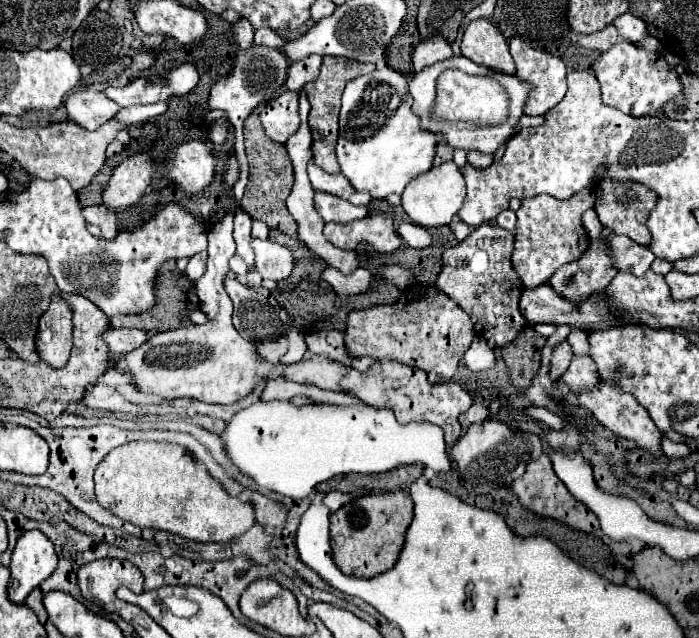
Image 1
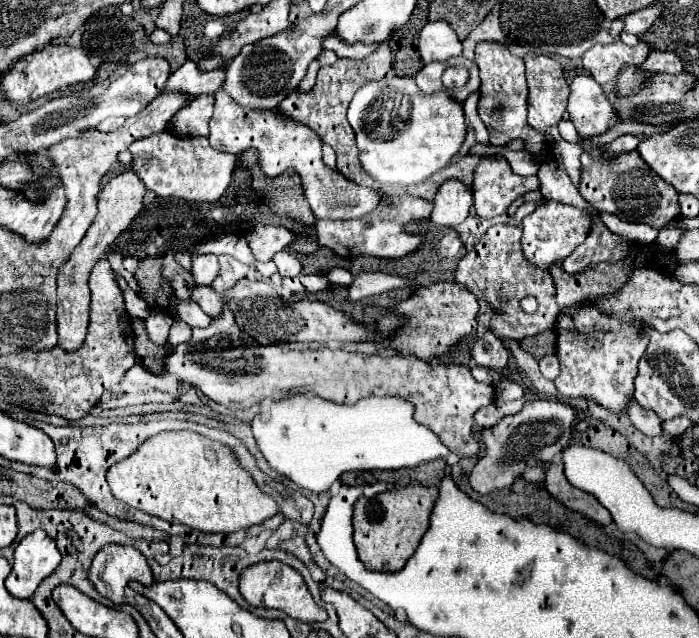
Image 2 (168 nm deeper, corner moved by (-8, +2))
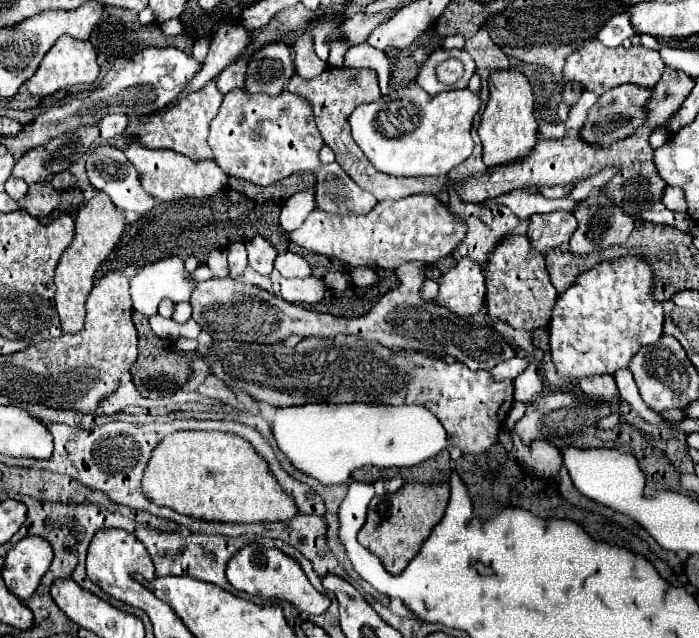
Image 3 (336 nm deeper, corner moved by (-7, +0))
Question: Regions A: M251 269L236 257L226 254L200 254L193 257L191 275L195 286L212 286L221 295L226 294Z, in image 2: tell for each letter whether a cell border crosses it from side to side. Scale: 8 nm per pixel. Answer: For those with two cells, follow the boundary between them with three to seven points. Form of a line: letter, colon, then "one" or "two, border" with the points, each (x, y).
A: two, border (217, 255), (218, 273), (209, 285)

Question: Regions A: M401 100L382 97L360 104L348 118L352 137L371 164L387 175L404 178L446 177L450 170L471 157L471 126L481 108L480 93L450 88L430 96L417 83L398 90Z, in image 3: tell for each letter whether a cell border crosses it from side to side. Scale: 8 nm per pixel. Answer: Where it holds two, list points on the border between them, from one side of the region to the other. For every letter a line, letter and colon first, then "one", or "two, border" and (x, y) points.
A: one

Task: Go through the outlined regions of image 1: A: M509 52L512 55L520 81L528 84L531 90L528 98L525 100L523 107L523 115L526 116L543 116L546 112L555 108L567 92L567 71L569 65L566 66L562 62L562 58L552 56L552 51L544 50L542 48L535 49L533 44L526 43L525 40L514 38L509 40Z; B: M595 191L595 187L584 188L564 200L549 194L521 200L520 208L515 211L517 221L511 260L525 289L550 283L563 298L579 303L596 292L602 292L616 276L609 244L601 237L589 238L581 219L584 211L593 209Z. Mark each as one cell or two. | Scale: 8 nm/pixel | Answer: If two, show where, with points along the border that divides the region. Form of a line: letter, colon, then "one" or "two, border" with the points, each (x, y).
A: one
B: two, border (590, 238), (585, 250), (576, 259), (561, 266), (549, 278), (549, 282)

